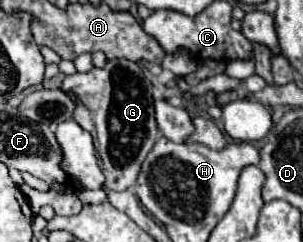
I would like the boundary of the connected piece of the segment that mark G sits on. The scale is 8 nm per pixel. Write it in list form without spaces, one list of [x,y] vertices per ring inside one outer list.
[[[126,59],[108,61],[104,69],[92,69],[90,73],[74,73],[62,81],[64,93],[78,101],[74,109],[74,121],[94,135],[100,169],[106,175],[106,191],[124,191],[136,183],[140,165],[158,139],[158,127],[154,119],[152,83],[146,81],[138,63]]]

